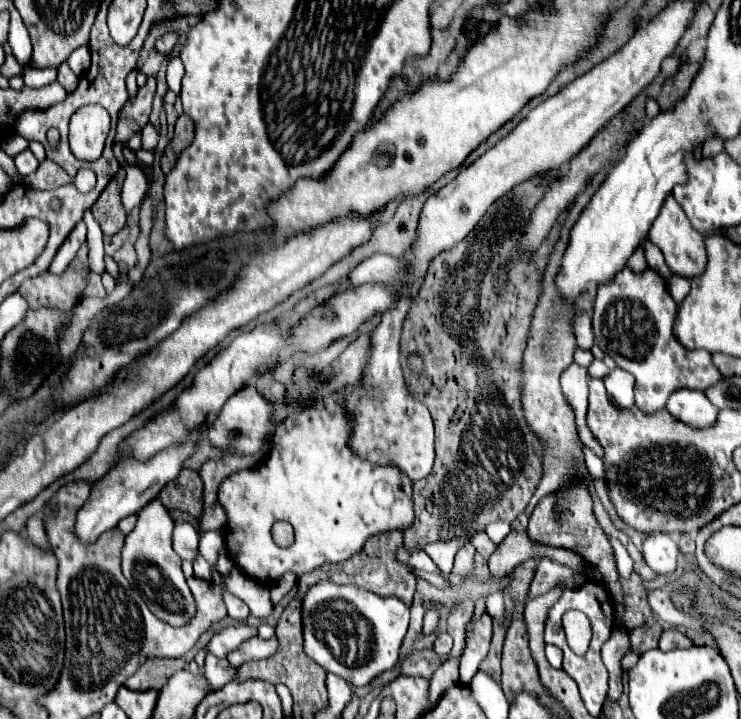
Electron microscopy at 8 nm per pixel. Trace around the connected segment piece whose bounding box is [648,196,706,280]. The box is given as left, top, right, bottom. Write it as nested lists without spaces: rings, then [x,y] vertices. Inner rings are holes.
[[[672,196],[666,198],[666,202],[664,202],[660,214],[658,214],[658,218],[652,222],[648,240],[662,250],[662,254],[666,258],[666,264],[672,268],[674,274],[692,280],[694,276],[700,276],[706,270],[704,238],[698,236],[698,232],[694,232],[694,228],[686,220],[686,214],[682,212],[682,208],[678,206],[678,202]]]

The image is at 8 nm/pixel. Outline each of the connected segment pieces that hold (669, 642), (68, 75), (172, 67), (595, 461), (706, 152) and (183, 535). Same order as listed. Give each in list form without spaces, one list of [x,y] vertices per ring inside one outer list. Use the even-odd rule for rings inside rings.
[[[676,628],[664,630],[662,636],[660,636],[660,644],[658,644],[658,648],[664,650],[664,652],[674,650],[674,648],[690,648],[690,646],[692,646],[692,640]]]
[[[66,62],[60,64],[60,68],[58,68],[58,82],[62,86],[66,86],[68,92],[72,92],[76,88],[76,84],[78,84],[78,76],[70,70],[70,66]]]
[[[175,58],[168,63],[166,81],[168,88],[176,95],[180,95],[181,83],[185,75],[185,68],[180,58]]]
[[[582,444],[582,452],[585,459],[585,465],[588,472],[593,477],[598,477],[599,479],[606,480],[606,473],[602,460],[595,455],[595,453],[590,450],[587,446]]]
[[[712,136],[710,140],[704,142],[702,146],[702,156],[714,156],[718,152],[724,152],[724,138],[722,136]]]
[[[189,522],[177,524],[174,528],[174,536],[172,536],[172,544],[176,554],[182,560],[194,560],[198,556],[198,542],[200,542],[200,534]]]

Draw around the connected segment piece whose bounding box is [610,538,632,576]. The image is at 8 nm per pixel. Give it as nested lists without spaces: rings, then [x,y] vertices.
[[[610,538],[610,546],[614,548],[614,558],[616,558],[616,568],[622,576],[628,576],[632,572],[632,558],[630,554],[626,552],[626,548],[618,542],[618,540],[612,540]]]

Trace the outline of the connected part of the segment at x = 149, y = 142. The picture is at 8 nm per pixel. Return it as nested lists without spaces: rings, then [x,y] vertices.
[[[148,122],[148,124],[144,126],[142,134],[144,134],[142,148],[156,148],[156,144],[158,144],[158,140],[160,140],[160,128],[158,128],[156,124],[150,124],[150,122]]]

